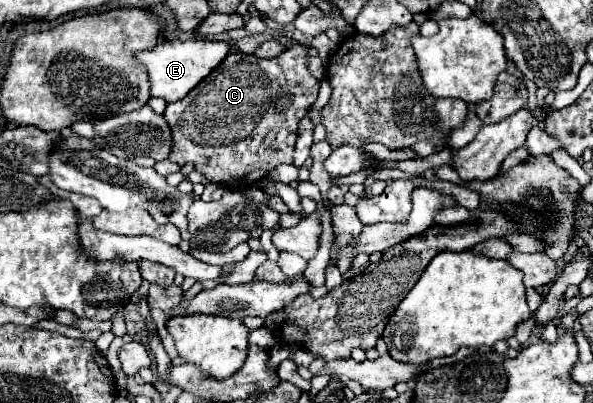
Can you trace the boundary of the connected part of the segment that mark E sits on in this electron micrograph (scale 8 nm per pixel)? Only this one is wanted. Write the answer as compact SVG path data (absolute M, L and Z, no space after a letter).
M187 39L187 41L159 41L155 49L151 51L139 51L135 53L137 61L143 63L149 71L149 81L151 81L151 95L161 97L167 103L179 101L187 97L203 77L211 73L217 65L223 63L227 53L231 51L231 45L227 41L209 41L209 39Z

